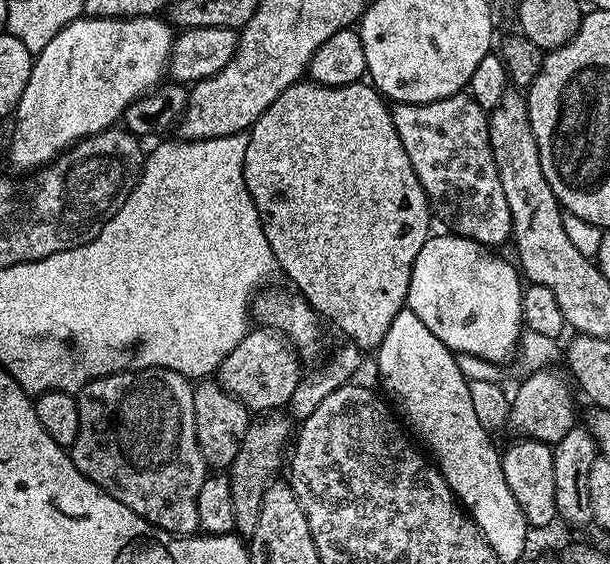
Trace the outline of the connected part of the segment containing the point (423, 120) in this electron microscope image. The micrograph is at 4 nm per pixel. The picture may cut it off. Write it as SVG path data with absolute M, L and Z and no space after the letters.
M462 91L447 99L439 99L426 105L394 104L391 112L395 131L399 131L399 139L403 143L403 151L407 151L407 159L411 159L411 167L415 167L415 175L429 196L432 212L446 221L448 228L458 237L466 237L481 245L501 247L513 236L513 220L511 207L507 207L507 195L503 195L503 183L499 183L499 171L495 167L495 159L489 142L489 119L486 110L475 103L468 92Z

